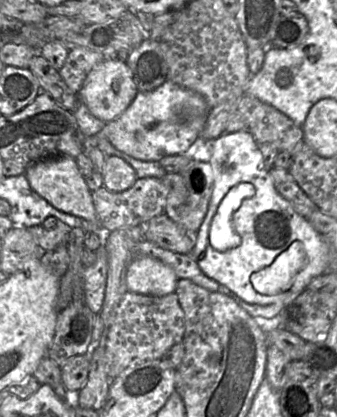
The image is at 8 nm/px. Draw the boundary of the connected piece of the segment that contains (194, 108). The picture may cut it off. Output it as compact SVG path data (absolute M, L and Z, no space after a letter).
M171 80L146 92L139 92L130 106L94 135L95 145L106 155L117 150L140 161L156 161L188 152L200 136L211 108L199 93L183 88Z

